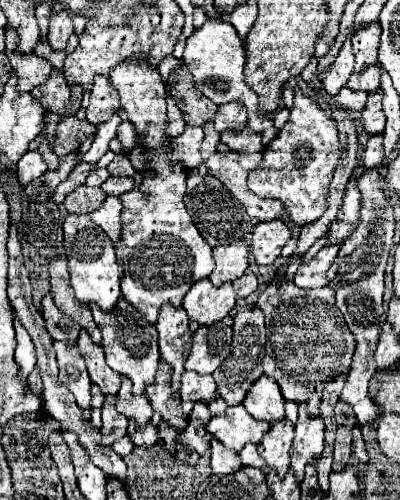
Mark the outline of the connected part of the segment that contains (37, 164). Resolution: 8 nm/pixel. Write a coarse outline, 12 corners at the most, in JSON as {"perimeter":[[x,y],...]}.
{"perimeter":[[37,150],[27,152],[17,162],[19,184],[27,186],[47,164]]}

